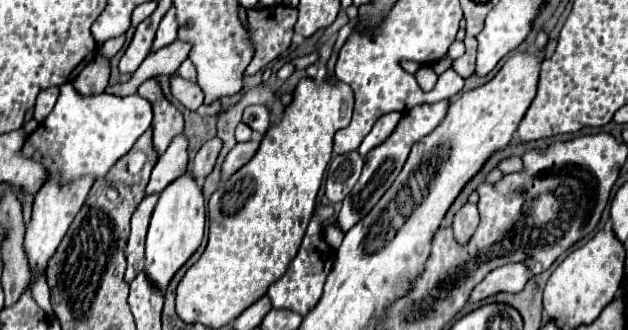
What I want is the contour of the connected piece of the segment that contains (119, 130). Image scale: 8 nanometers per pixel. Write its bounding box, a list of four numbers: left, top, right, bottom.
[22,83,152,185]

